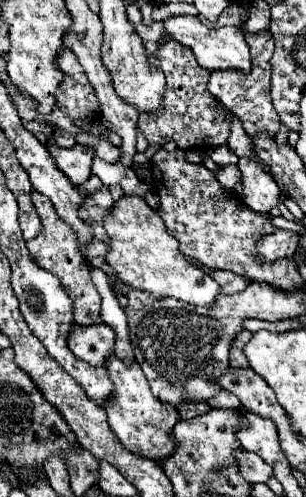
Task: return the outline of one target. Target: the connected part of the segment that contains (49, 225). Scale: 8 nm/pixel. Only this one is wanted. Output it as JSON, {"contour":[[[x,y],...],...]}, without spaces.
{"contour":[[[32,191],[32,203],[34,203],[38,215],[40,215],[40,221],[42,221],[44,229],[42,229],[42,233],[38,237],[34,237],[34,239],[30,239],[26,243],[26,247],[30,251],[30,257],[36,261],[36,265],[46,269],[48,273],[56,273],[56,277],[60,279],[60,285],[74,303],[72,311],[74,323],[78,323],[78,325],[96,325],[100,321],[100,295],[94,291],[88,267],[86,267],[86,263],[82,259],[82,253],[78,251],[76,235],[56,215],[56,211],[50,205],[48,197],[42,197],[42,193]]]}

